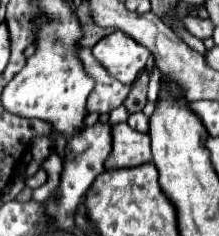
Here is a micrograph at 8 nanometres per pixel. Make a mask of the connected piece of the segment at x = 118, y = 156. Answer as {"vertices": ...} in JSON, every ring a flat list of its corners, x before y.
{"vertices":[[117,123,111,129,113,147,105,159,105,169,135,167,151,161,151,139,147,133,139,133,127,123]]}

